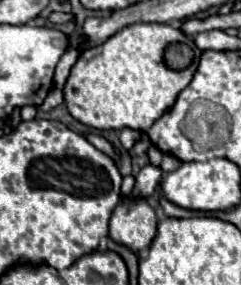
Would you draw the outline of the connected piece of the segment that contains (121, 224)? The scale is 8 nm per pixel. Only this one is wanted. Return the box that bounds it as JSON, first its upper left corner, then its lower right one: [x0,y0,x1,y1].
[110,197,156,251]

